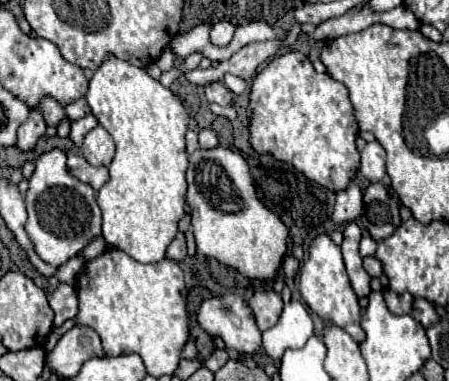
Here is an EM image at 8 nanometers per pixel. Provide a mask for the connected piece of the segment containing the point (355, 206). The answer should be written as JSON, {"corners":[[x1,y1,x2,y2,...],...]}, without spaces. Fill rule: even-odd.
{"corners":[[350,181,346,189,336,193,336,205,332,213,334,223,352,223,362,213,362,191,360,187]]}

